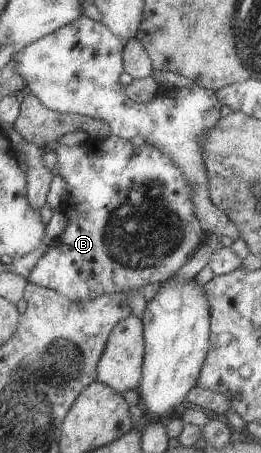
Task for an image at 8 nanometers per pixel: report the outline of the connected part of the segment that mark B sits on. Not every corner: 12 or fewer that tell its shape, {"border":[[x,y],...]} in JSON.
{"border":[[112,134],[54,144],[67,225],[27,276],[157,286],[204,232],[187,178]]}

